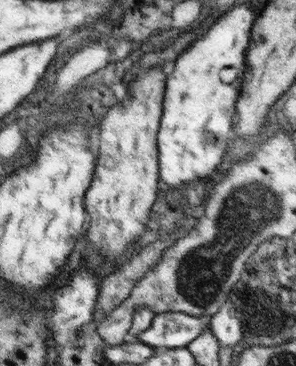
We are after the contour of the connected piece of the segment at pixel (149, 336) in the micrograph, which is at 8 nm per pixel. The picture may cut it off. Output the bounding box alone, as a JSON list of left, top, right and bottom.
[135,311,208,349]

